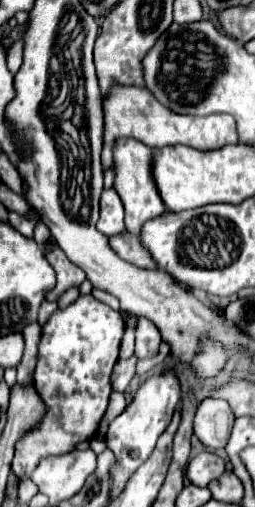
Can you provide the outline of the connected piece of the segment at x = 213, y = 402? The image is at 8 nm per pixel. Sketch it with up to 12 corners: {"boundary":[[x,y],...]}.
{"boundary":[[204,398],[194,416],[196,438],[224,448],[234,424],[226,400]]}

